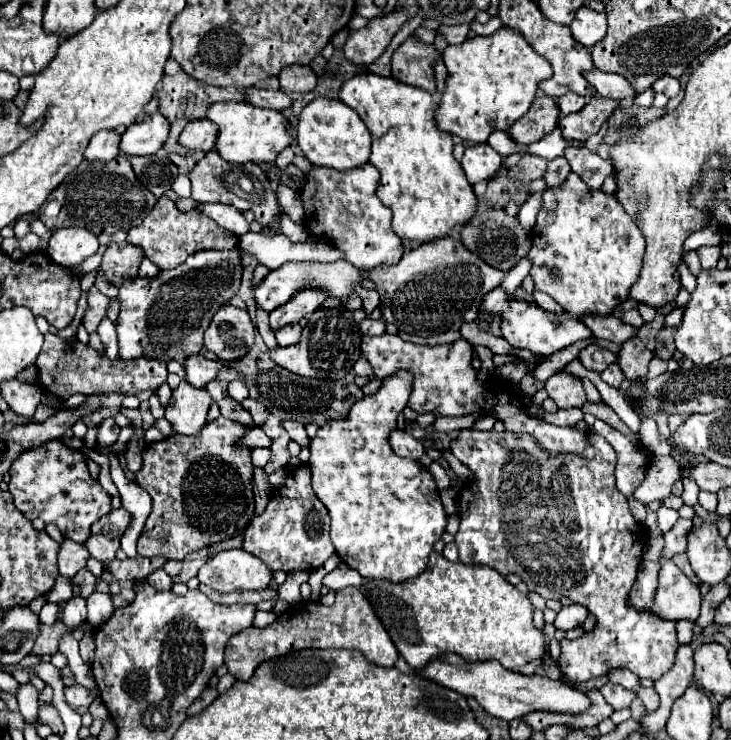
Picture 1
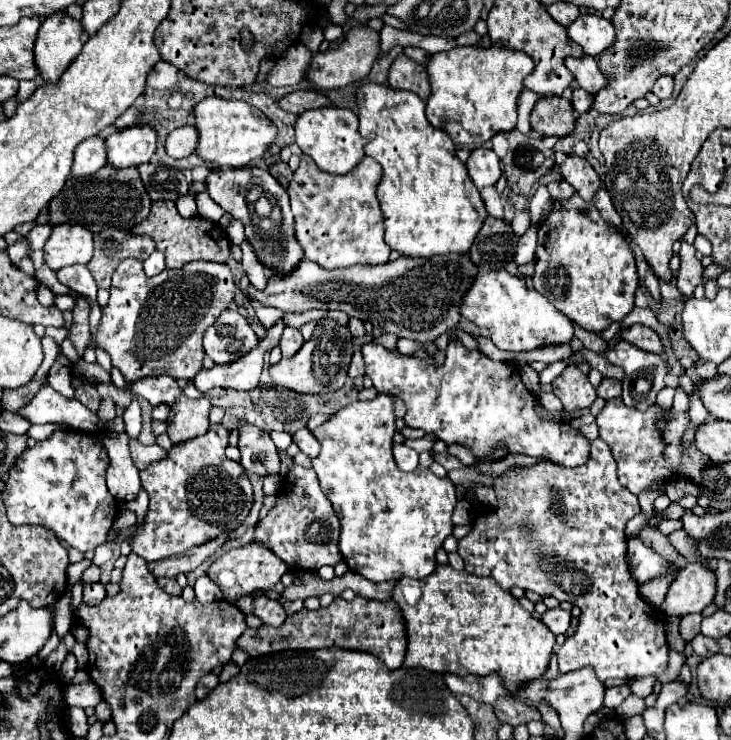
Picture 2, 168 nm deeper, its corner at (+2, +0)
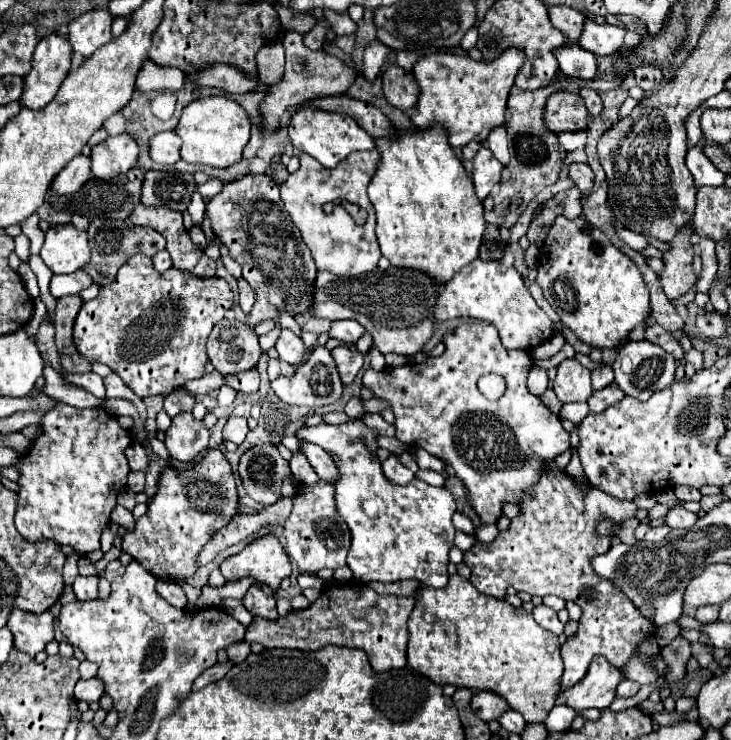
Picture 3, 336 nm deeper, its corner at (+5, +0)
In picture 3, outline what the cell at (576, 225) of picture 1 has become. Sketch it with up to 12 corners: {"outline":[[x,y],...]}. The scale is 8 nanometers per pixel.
{"outline":[[583,216],[555,219],[537,284],[591,348],[651,316],[637,264]]}

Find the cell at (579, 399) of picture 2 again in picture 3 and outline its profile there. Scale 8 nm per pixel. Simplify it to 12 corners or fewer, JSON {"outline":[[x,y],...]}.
{"outline":[[575,358],[553,382],[561,402],[587,402],[591,372]]}

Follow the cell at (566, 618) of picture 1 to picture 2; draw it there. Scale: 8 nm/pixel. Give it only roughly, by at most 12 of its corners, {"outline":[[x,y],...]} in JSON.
{"outline":[[546,610],[542,622],[554,634],[566,634],[570,612]]}

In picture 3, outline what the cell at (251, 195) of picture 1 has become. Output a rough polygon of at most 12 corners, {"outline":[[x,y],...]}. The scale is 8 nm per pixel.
{"outline":[[265,174],[205,214],[257,294],[249,326],[311,310],[317,266]]}

